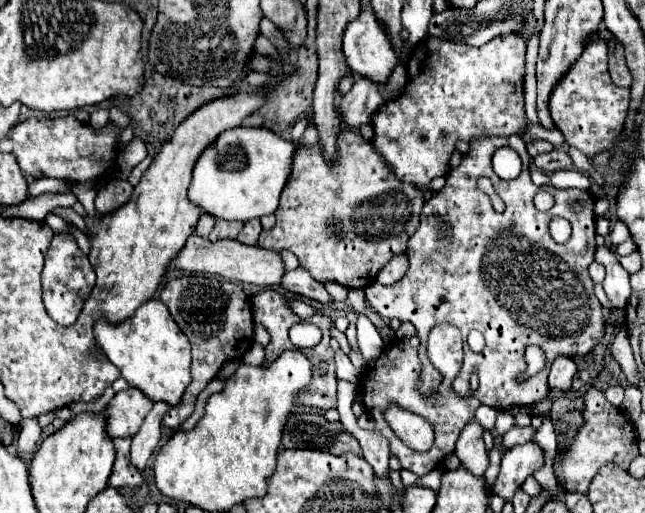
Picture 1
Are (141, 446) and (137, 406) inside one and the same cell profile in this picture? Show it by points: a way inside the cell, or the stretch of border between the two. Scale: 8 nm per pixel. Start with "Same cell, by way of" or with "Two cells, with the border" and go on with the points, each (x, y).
Two cells, with the border (131, 439), (138, 433), (140, 426), (144, 423), (144, 420), (148, 415), (148, 412), (150, 412), (150, 410), (153, 408), (153, 403)

